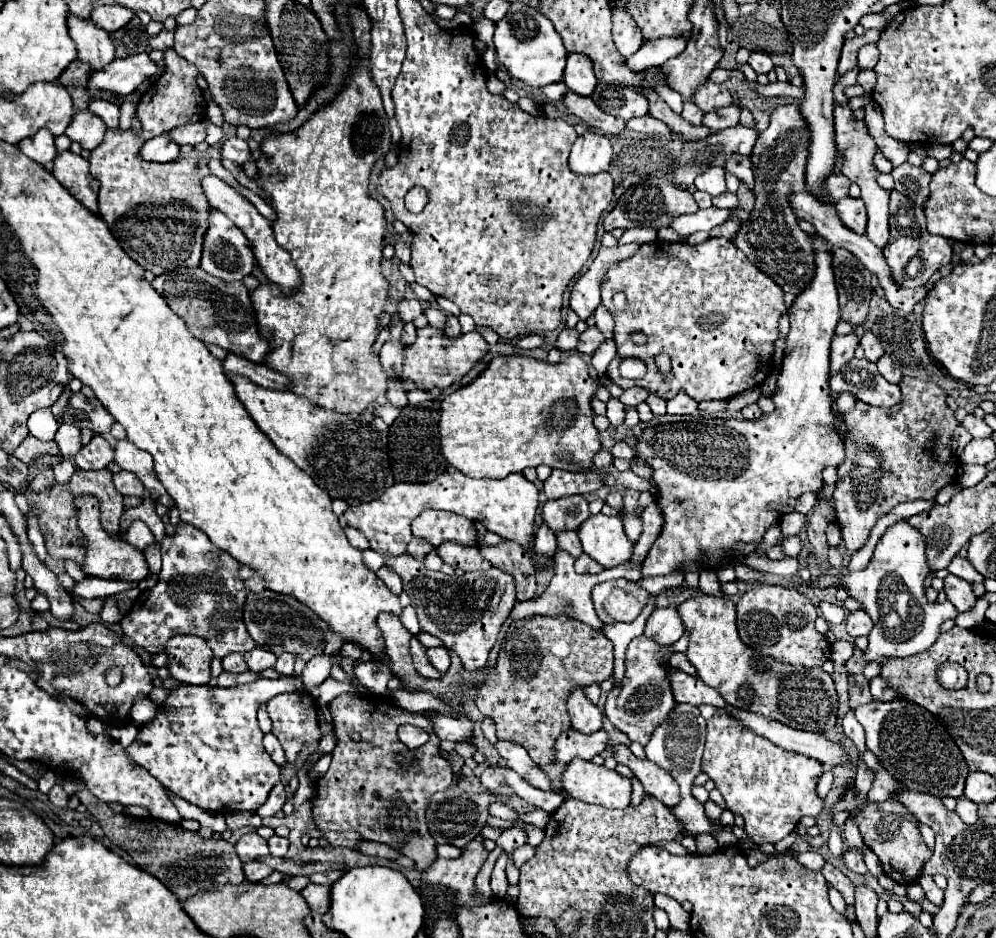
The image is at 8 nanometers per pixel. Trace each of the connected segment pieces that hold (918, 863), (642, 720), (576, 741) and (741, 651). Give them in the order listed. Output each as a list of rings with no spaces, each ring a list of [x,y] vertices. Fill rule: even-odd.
[[[898,801],[868,803],[868,807],[856,815],[856,825],[864,843],[878,855],[880,865],[890,879],[902,885],[910,885],[916,881],[924,863],[930,859],[932,851],[926,847],[920,835],[918,819],[910,815],[910,811],[904,805],[900,805]]]
[[[640,635],[632,639],[626,651],[626,675],[622,679],[622,687],[618,693],[618,709],[612,709],[612,705],[606,701],[606,717],[616,725],[622,733],[628,735],[630,741],[638,741],[640,745],[646,745],[654,729],[664,723],[670,715],[670,711],[676,707],[676,699],[672,695],[670,677],[668,677],[668,659],[670,647],[656,645],[646,635]]]
[[[568,729],[558,739],[558,745],[556,745],[554,753],[556,753],[556,761],[558,763],[570,763],[576,757],[592,759],[594,755],[600,755],[608,747],[610,747],[608,733],[604,729],[600,729],[598,733],[592,733],[590,737],[574,733],[574,731]]]
[[[702,595],[678,605],[684,627],[690,633],[688,659],[696,667],[698,677],[720,691],[730,707],[760,713],[788,727],[802,731],[826,733],[836,725],[838,697],[834,681],[820,667],[794,667],[778,663],[772,657],[744,645],[736,629],[736,607],[728,595]]]

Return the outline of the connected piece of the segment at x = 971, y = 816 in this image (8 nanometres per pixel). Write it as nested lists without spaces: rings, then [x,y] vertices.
[[[960,797],[958,799],[958,807],[956,807],[956,813],[960,815],[960,819],[968,825],[974,825],[978,821],[978,805],[974,805],[972,801],[968,801],[966,797]]]

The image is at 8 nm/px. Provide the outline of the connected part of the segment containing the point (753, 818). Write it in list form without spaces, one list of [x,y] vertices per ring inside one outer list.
[[[722,709],[706,725],[702,771],[714,781],[728,809],[744,817],[744,829],[756,843],[776,843],[790,835],[802,817],[818,817],[824,809],[824,801],[816,791],[824,767],[816,759],[770,743]]]

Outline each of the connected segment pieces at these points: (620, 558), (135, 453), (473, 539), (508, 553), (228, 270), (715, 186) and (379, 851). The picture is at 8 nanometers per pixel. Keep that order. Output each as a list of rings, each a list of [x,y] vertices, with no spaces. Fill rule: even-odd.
[[[598,513],[588,517],[578,529],[578,537],[584,545],[584,553],[598,561],[604,569],[618,567],[630,561],[634,543],[626,537],[622,519]]]
[[[118,441],[114,447],[114,463],[120,465],[122,469],[138,475],[138,479],[144,483],[148,491],[152,491],[156,503],[166,505],[168,509],[174,505],[172,497],[162,489],[162,483],[158,481],[154,469],[152,469],[152,457],[150,453],[138,449],[130,441]]]
[[[426,511],[412,521],[412,535],[438,547],[446,541],[460,545],[478,545],[478,533],[474,523],[462,515],[450,511]]]
[[[510,541],[510,543],[500,543],[496,547],[490,547],[490,549],[480,547],[480,553],[494,567],[514,577],[518,601],[528,601],[534,597],[536,579],[534,579],[534,567],[532,567],[532,559],[528,551],[524,551],[520,545],[514,545]]]
[[[216,209],[210,211],[210,225],[206,231],[200,267],[206,273],[210,273],[222,281],[242,281],[246,275],[252,275],[252,271],[256,267],[254,253],[244,237],[244,233],[228,217],[224,217],[224,213],[218,213]]]
[[[708,167],[704,173],[700,173],[694,181],[696,189],[710,193],[712,197],[720,195],[726,191],[726,181],[724,181],[724,169],[722,167]]]
[[[358,839],[358,847],[356,847],[360,853],[364,855],[372,855],[372,857],[384,857],[384,859],[396,859],[400,853],[394,851],[392,847],[388,845],[382,845],[382,843],[374,843],[374,841],[364,841],[364,839]]]

